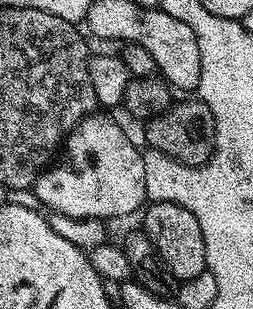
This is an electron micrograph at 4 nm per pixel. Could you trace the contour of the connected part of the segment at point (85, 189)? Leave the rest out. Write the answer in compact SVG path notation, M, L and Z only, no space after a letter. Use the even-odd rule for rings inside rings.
M87 116L80 124L78 121L66 137L62 156L63 161L59 165L56 163L48 167L33 185L44 209L52 208L52 213L71 216L74 219L107 222L110 216L127 216L130 212L138 213L144 207L148 199L146 196L149 196L144 153L141 148L139 152L138 146L123 133L123 128L117 121L110 120L107 116Z

